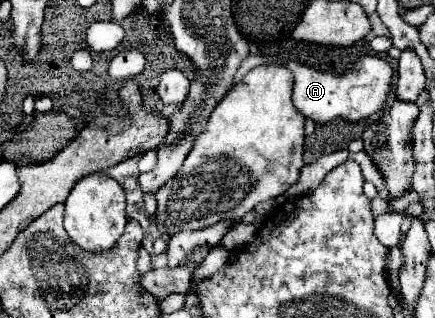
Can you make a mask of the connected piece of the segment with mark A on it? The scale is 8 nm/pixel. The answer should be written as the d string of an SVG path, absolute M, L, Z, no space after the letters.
M375 55L361 57L353 69L341 75L335 71L315 71L315 67L305 67L305 63L287 63L287 67L295 77L295 87L293 87L295 107L307 119L313 119L317 123L325 123L335 117L345 117L349 121L371 117L383 107L393 75L391 65Z

